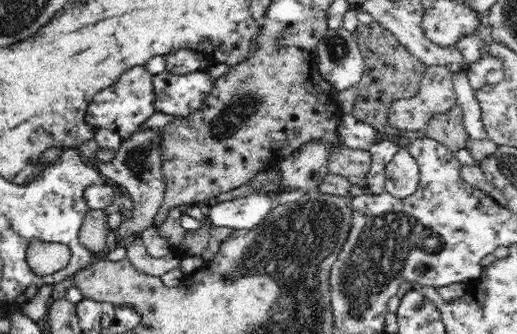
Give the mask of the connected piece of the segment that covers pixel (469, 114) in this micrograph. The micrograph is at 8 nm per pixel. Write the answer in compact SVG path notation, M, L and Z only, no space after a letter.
M465 71L453 74L452 84L454 84L456 101L462 107L464 127L469 138L471 140L486 140L487 133L482 123L480 105Z

